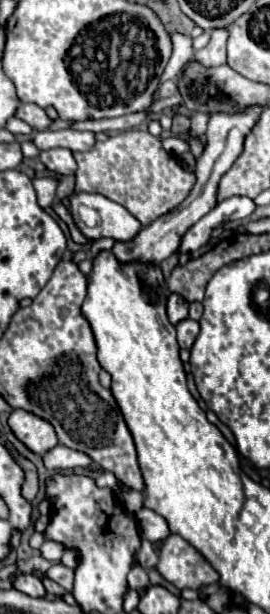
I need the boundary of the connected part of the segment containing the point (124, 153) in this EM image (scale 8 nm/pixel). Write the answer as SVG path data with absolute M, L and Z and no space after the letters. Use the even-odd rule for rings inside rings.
M139 129L95 143L89 151L77 151L75 159L79 165L75 171L75 193L101 193L111 201L119 201L119 205L129 207L129 213L139 219L143 227L175 209L195 185L195 175L183 171L179 159L173 153L167 153L157 137Z

